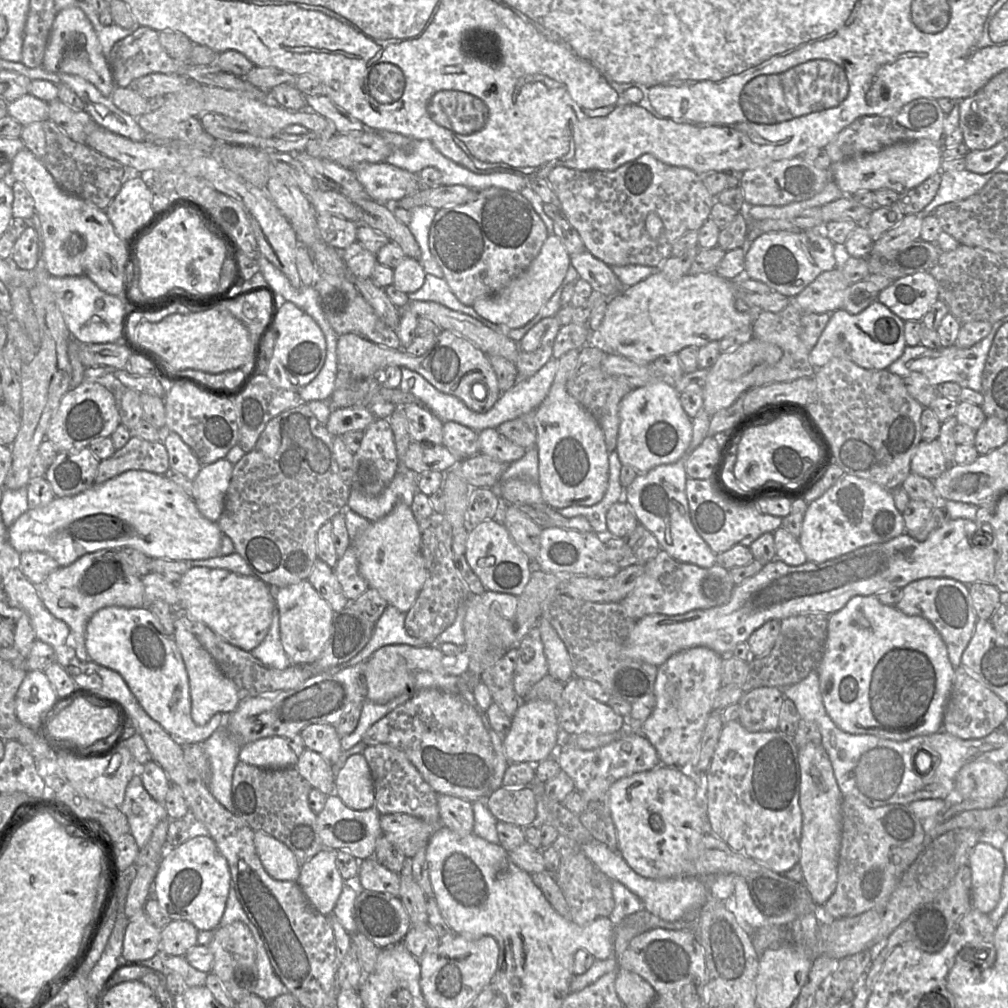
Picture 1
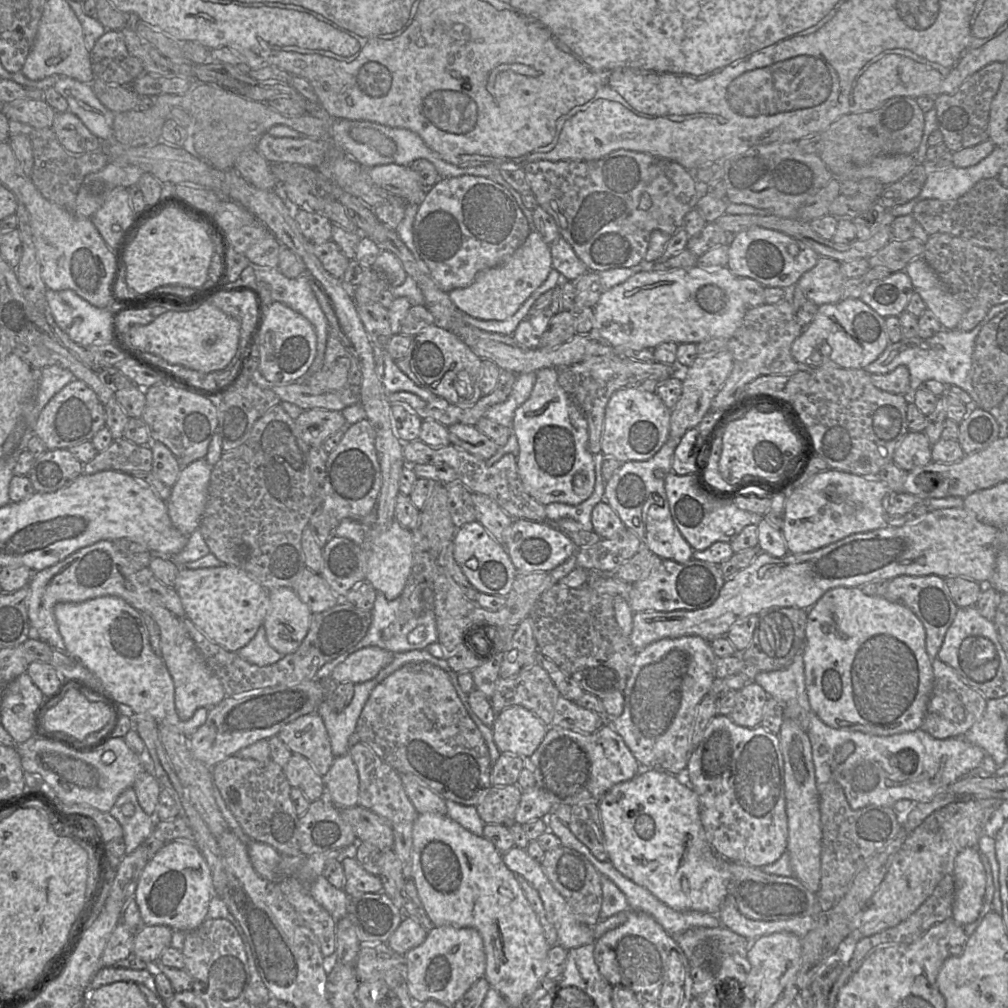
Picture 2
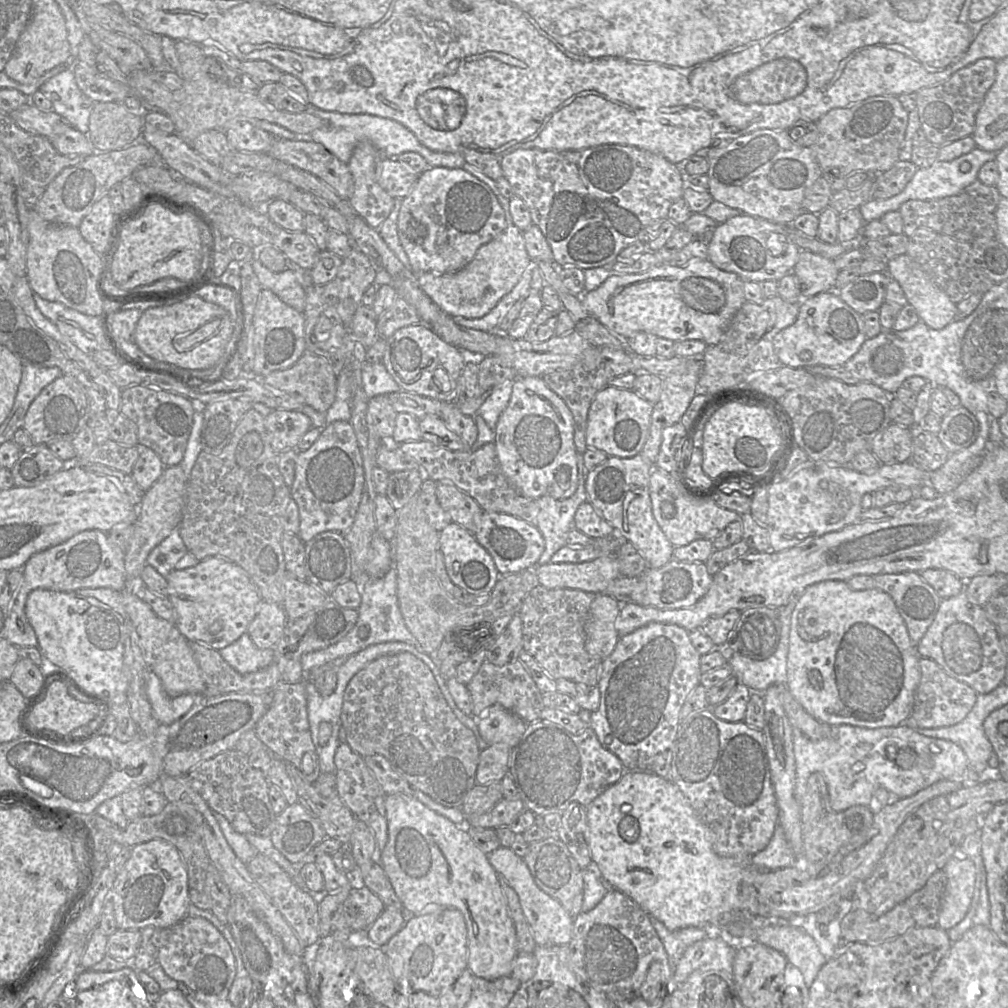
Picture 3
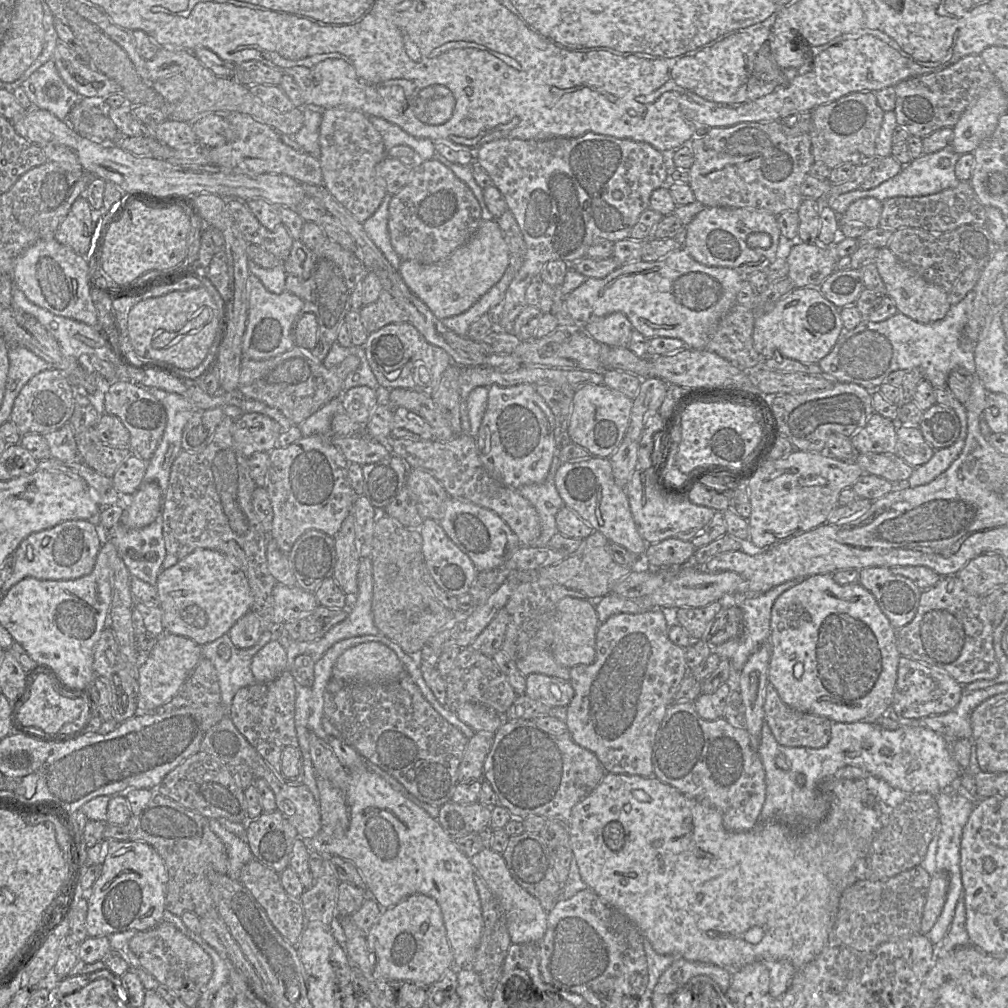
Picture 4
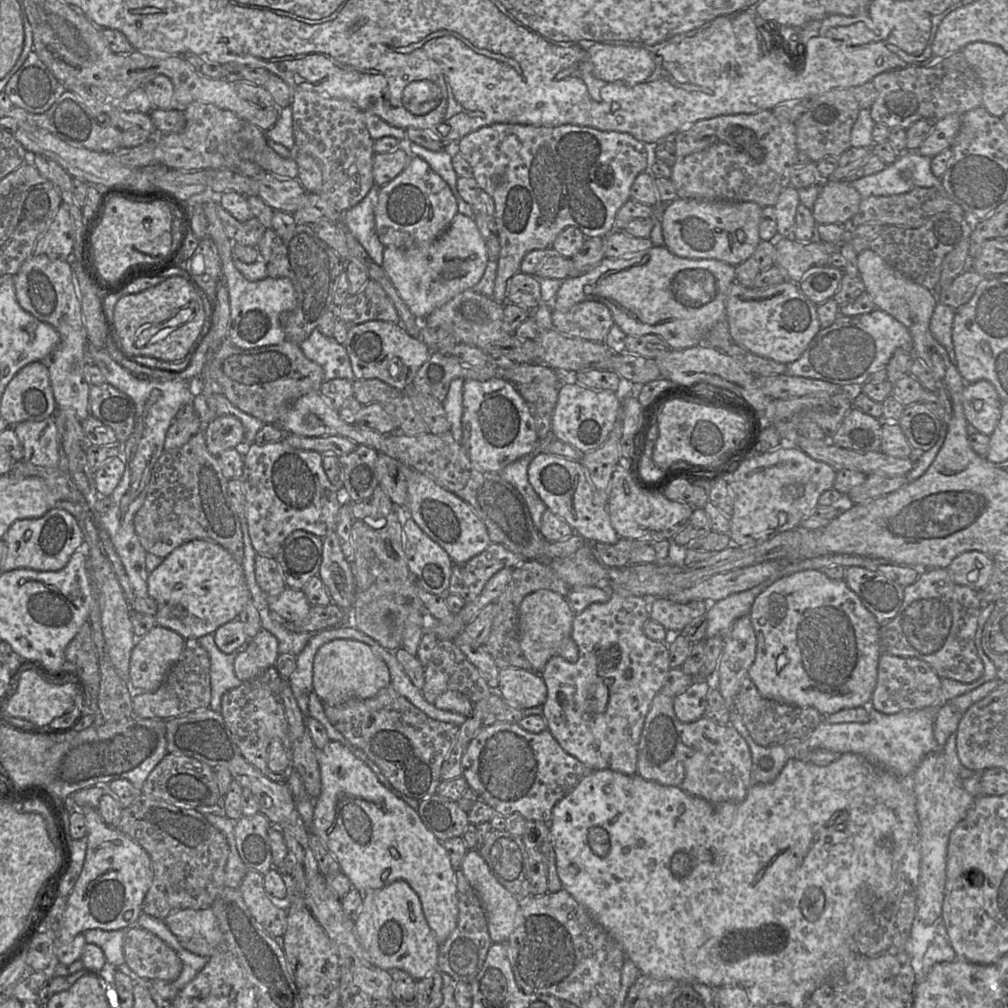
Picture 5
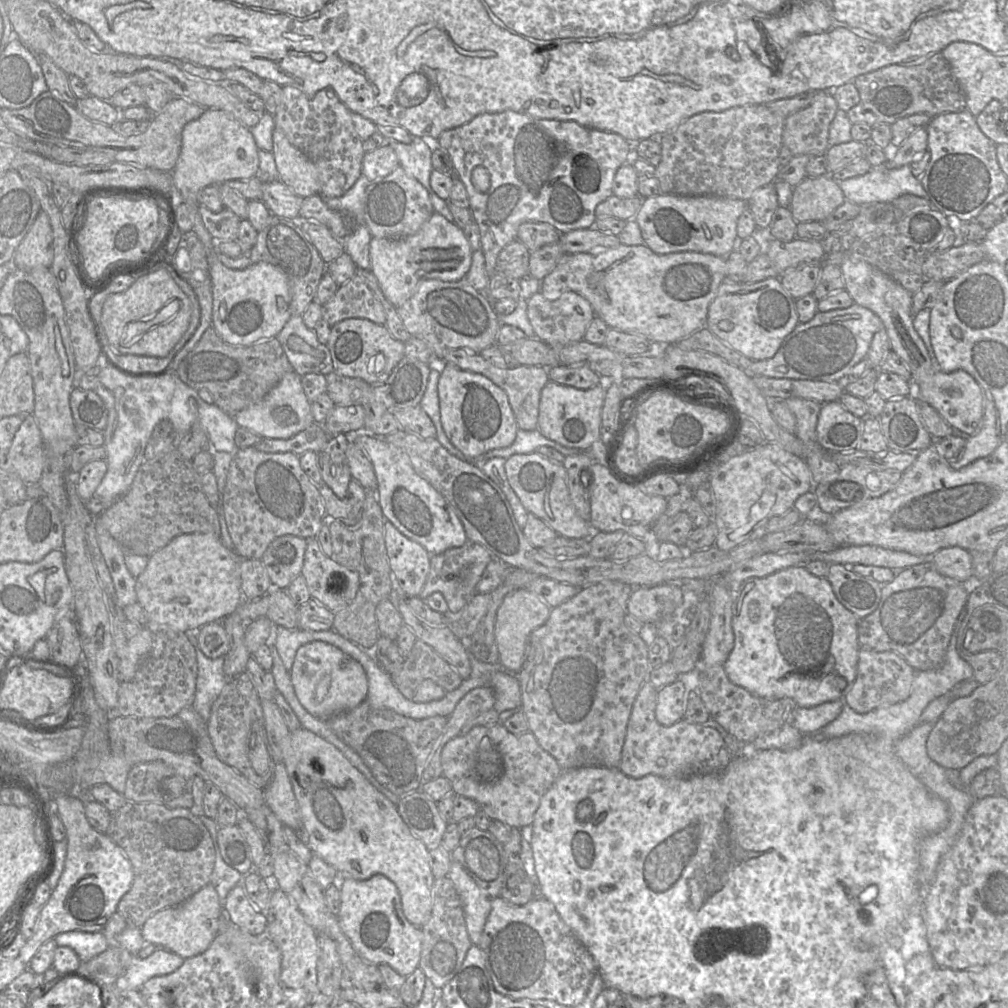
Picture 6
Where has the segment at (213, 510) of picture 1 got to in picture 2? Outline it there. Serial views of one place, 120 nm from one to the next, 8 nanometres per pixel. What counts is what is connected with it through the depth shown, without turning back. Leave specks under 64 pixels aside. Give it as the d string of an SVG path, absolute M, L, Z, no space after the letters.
M204 458L183 467L166 498L169 518L184 535L199 529L212 467Z

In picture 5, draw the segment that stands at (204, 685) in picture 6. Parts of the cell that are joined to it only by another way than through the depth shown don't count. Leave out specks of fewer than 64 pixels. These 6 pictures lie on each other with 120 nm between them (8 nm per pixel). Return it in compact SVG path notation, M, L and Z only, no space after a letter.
M212 634L198 639L199 644L207 651L210 660L211 699L209 709L220 712L222 696L243 683L235 675L234 661L239 653L246 650L251 640L247 639L233 653L225 654L217 647Z

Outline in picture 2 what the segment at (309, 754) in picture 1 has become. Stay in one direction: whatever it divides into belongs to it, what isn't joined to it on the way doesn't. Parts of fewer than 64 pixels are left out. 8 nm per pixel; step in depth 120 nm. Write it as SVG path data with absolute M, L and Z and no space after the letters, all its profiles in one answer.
M293 754L283 769L290 785L303 792L310 802L325 797L323 776L317 773L312 763L304 756Z

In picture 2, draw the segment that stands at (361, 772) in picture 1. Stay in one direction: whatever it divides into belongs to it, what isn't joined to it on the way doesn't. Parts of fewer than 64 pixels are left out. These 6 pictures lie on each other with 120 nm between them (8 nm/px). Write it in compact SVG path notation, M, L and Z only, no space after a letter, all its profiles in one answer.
M349 754L336 757L329 771L323 776L325 797L337 808L358 806L359 776Z

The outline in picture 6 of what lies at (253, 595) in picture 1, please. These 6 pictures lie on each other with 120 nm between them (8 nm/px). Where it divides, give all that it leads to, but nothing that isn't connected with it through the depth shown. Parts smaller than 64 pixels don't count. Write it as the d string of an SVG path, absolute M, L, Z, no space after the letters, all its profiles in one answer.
M181 534L149 557L146 569L136 578L136 602L146 611L150 625L158 627L185 632L221 622L242 603L242 560L213 534Z

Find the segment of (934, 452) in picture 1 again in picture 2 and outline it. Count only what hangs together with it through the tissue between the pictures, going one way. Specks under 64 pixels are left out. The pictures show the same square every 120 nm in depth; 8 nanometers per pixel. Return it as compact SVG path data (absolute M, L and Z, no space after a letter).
M909 431L893 454L898 467L910 471L932 462L931 443L923 432Z

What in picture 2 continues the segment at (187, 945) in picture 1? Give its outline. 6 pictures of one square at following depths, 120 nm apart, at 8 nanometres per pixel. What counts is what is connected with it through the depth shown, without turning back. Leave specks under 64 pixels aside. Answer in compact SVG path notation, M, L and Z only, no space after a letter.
M163 925L144 926L134 936L132 953L148 964L159 960L168 947L181 949L185 931L174 932Z

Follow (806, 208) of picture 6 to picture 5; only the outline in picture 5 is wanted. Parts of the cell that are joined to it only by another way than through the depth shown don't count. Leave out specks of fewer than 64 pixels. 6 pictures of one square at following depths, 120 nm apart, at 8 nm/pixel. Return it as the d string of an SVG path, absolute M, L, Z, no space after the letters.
M825 180L819 183L820 192L812 207L819 224L846 224L856 214L862 197L849 183Z

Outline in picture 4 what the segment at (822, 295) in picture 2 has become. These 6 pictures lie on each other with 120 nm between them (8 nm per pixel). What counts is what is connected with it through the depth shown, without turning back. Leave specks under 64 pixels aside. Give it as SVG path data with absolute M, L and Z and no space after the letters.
M793 242L787 256L788 277L795 288L818 288L834 270L837 255L833 245Z

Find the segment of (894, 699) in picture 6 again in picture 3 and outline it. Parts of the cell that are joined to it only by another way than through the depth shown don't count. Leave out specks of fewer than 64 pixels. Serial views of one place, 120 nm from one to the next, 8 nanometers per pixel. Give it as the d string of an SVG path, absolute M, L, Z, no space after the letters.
M921 657L919 667L920 681L915 691L912 712L904 724L917 728L939 728L961 722L973 708L978 693L966 683L949 676L932 659Z

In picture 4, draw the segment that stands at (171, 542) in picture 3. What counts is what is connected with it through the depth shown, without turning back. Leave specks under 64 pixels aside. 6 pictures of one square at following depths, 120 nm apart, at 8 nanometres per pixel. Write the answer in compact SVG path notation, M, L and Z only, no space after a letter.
M98 517L90 522L102 530L104 541L114 544L131 577L156 584L167 556L159 517L152 524L140 529L124 528L120 523L112 530L105 531L99 526Z

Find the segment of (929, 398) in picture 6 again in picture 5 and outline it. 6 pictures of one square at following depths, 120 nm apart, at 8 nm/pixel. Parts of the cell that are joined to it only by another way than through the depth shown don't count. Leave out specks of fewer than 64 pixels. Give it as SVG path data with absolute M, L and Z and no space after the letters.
M990 382L967 383L963 391L963 408L970 425L980 433L992 434L1001 416L1001 401Z

